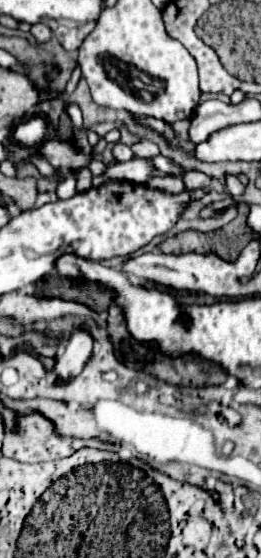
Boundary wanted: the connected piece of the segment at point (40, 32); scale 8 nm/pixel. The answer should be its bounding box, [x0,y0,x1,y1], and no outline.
[31,23,51,43]

